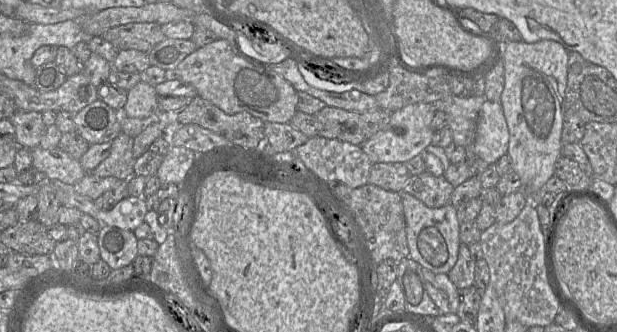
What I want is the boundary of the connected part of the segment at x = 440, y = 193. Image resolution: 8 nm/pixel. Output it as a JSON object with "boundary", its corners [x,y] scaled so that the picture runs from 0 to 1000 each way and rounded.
{"boundary":[[[687,515],[668,527],[653,578],[669,587],[697,627],[712,627],[729,611],[736,566],[720,530],[703,530]]]}

